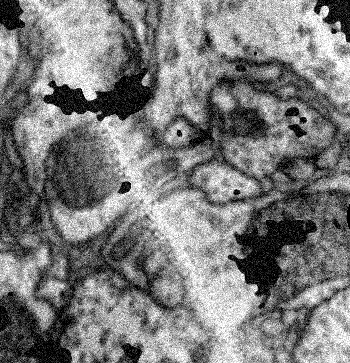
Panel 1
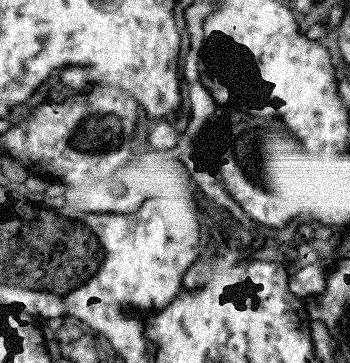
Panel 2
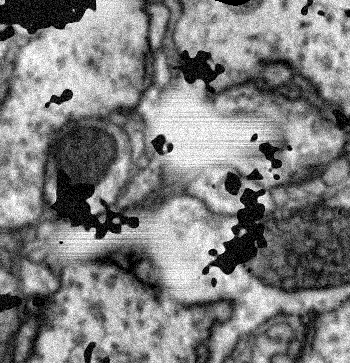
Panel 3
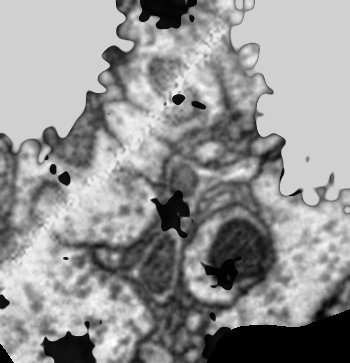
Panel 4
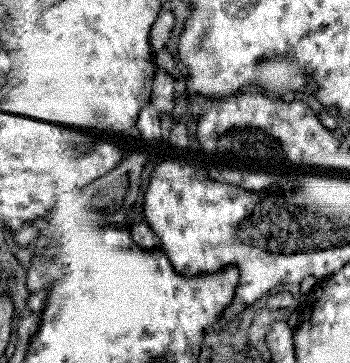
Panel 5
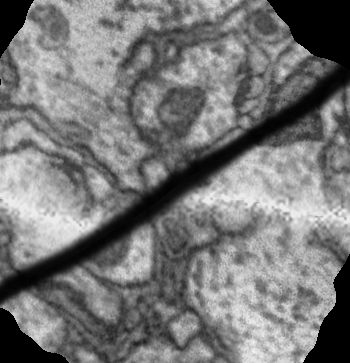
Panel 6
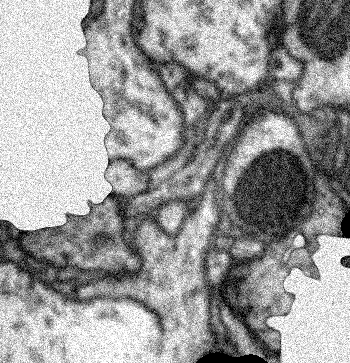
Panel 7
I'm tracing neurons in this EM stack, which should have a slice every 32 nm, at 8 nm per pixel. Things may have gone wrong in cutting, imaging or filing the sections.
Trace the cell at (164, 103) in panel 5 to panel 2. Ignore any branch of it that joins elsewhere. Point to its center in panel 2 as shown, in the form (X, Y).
(190, 73)

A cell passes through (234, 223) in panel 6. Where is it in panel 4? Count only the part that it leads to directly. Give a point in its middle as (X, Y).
(113, 259)

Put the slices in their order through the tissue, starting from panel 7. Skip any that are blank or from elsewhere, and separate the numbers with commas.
7, 1, 6, 2, 3, 4, 5

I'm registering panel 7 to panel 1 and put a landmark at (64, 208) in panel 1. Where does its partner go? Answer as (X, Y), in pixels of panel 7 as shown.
(289, 149)

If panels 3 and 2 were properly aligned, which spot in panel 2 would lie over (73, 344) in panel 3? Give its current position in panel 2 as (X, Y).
(276, 344)

